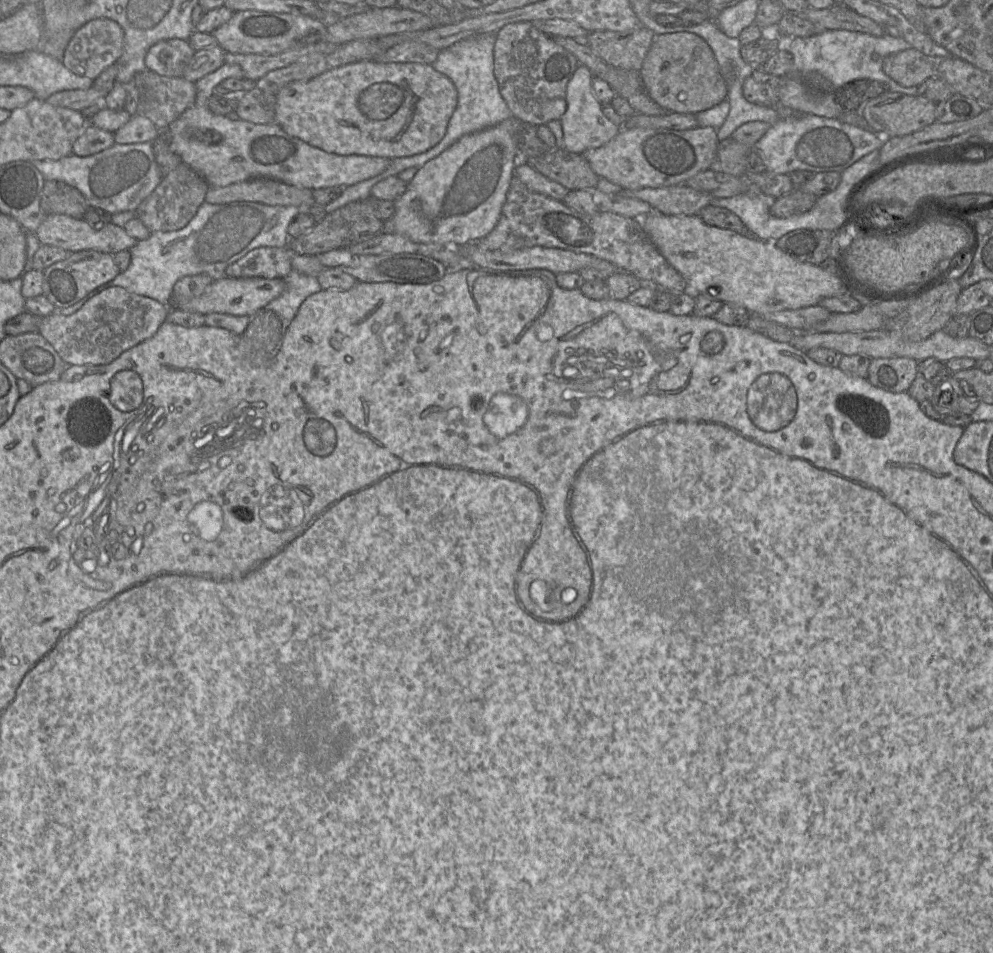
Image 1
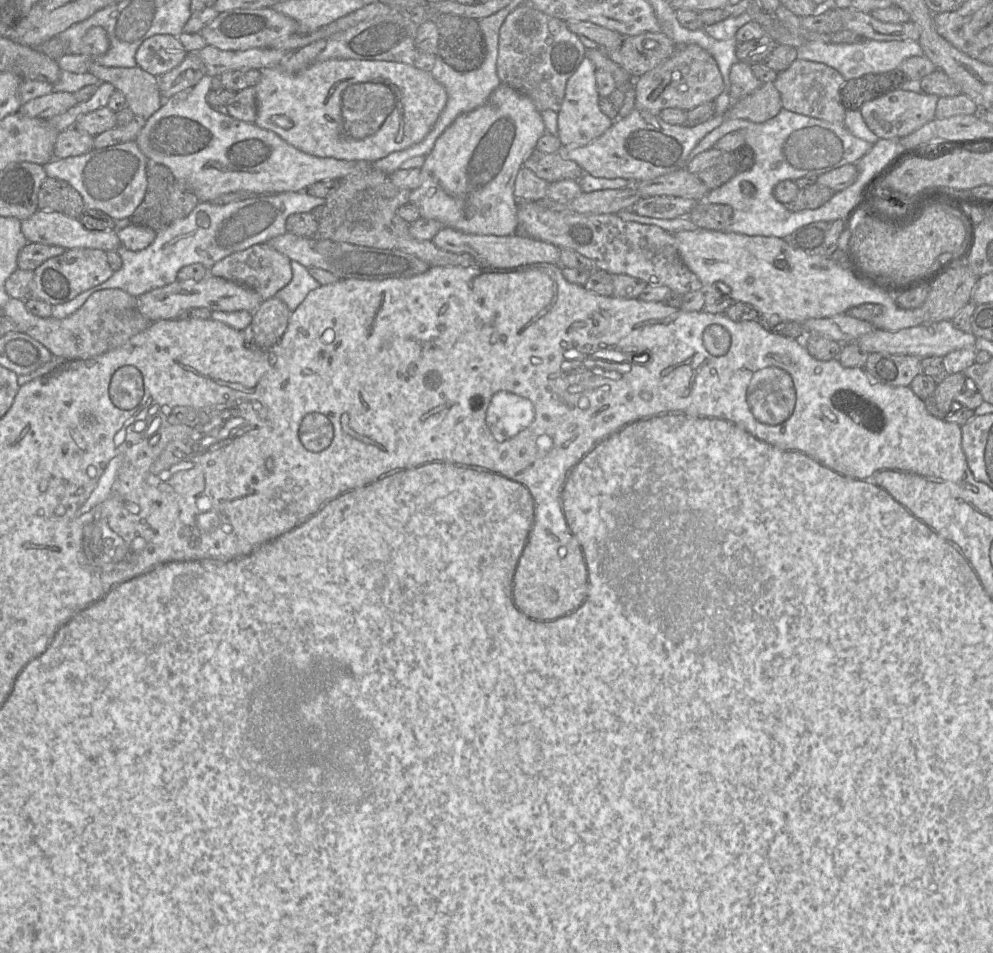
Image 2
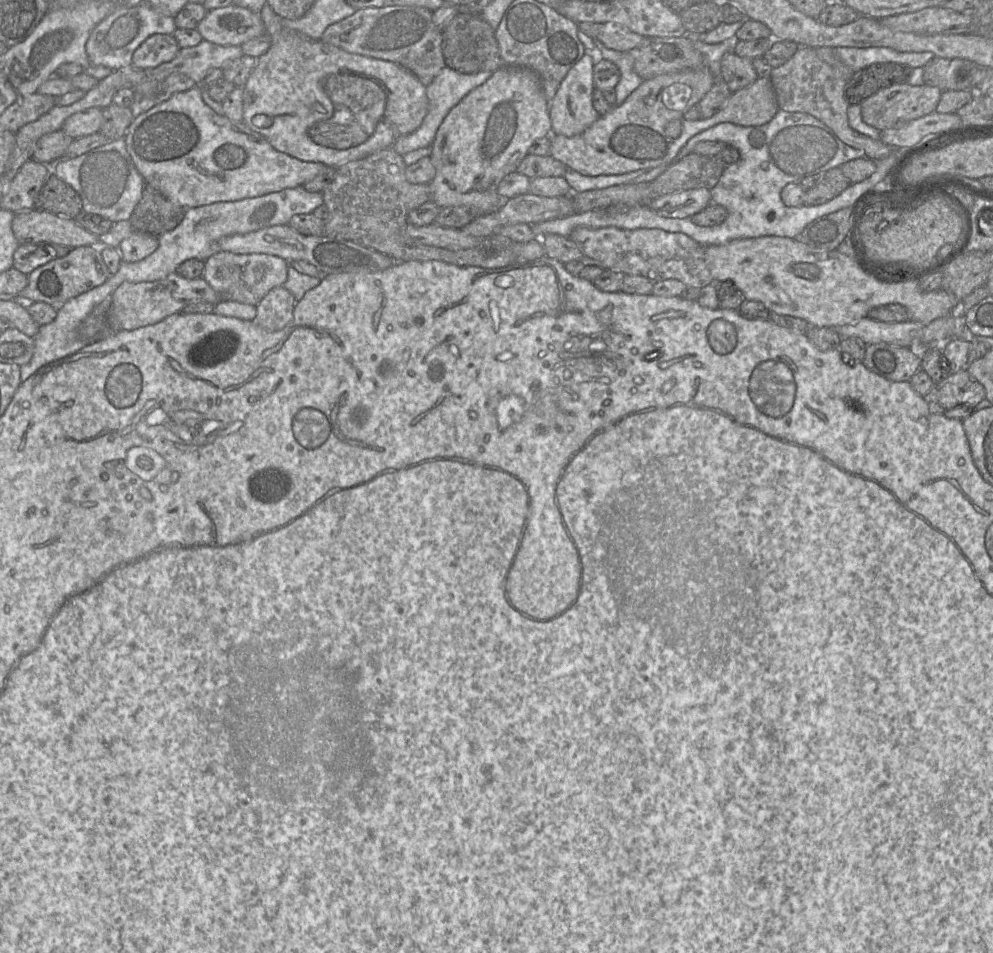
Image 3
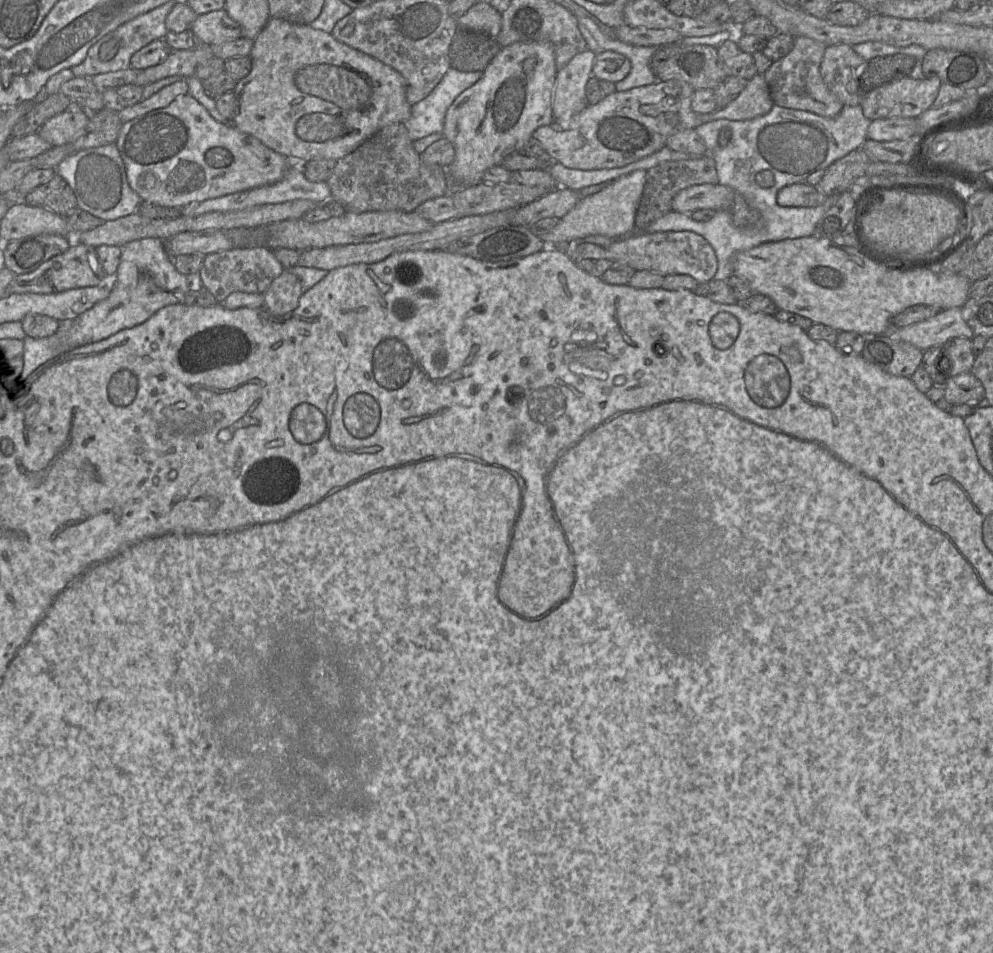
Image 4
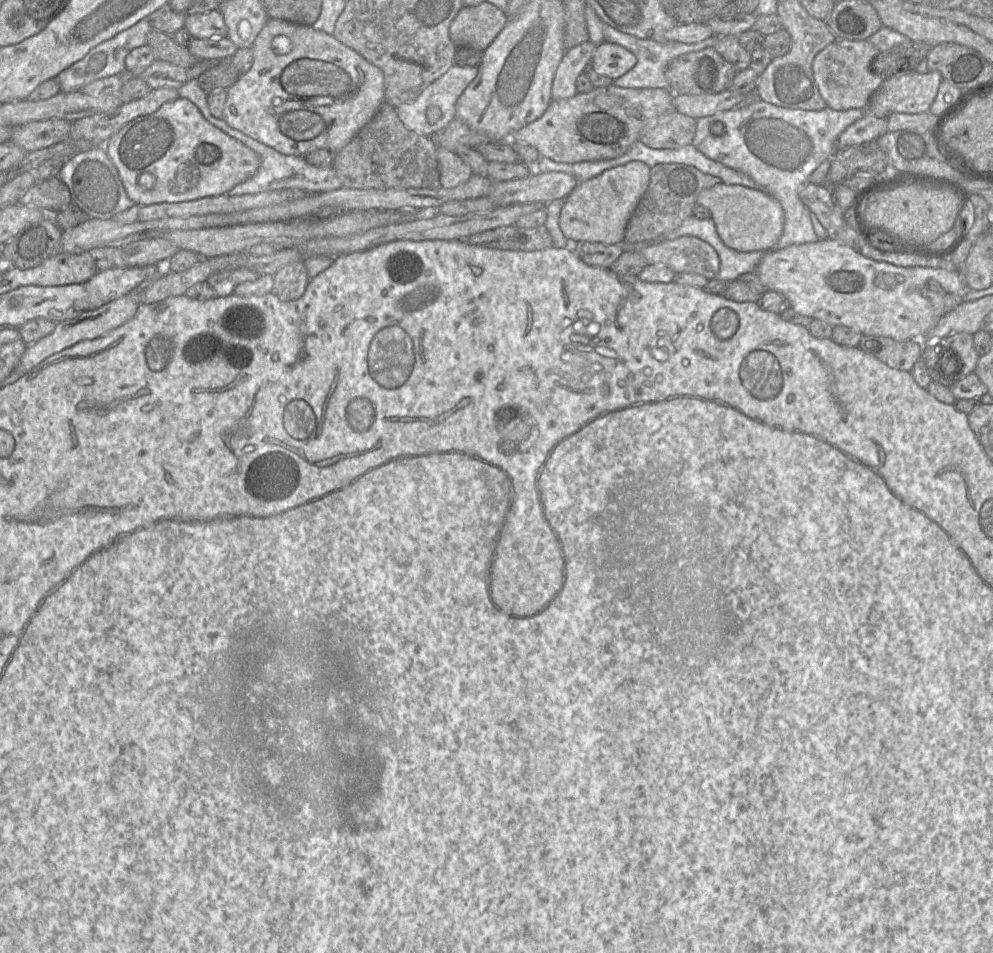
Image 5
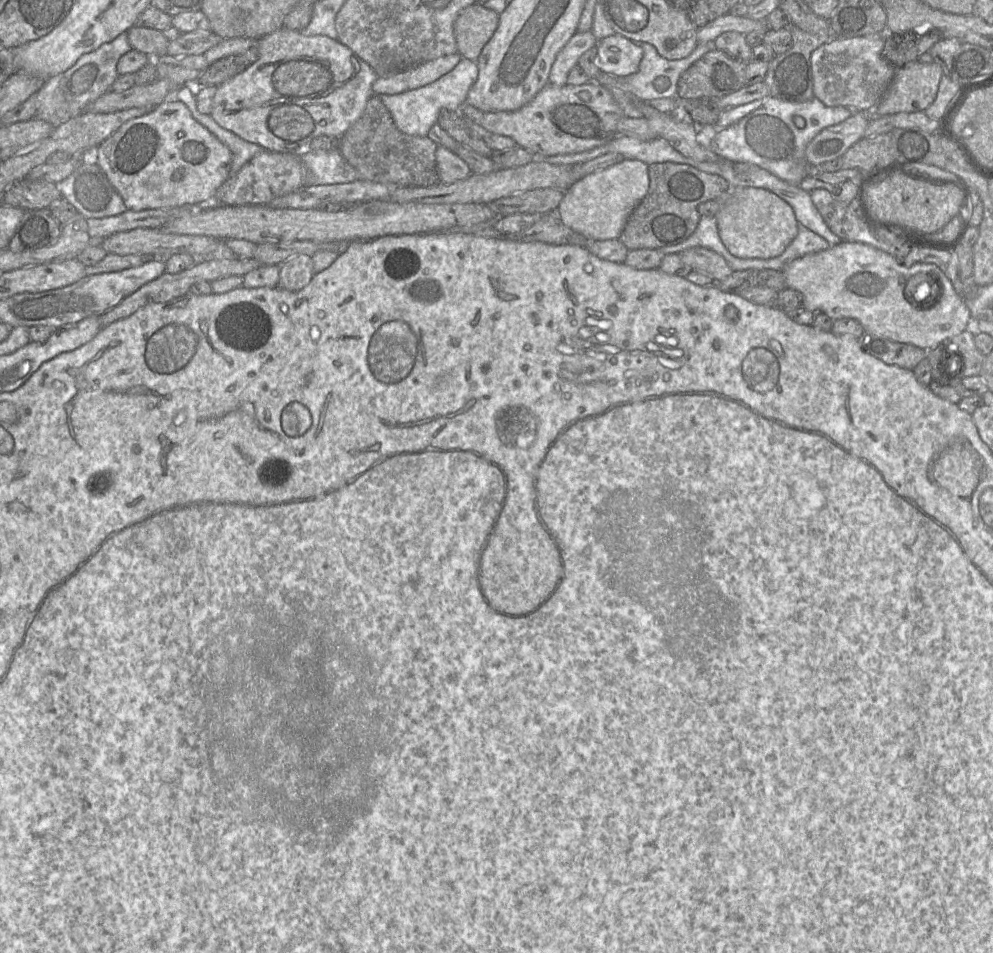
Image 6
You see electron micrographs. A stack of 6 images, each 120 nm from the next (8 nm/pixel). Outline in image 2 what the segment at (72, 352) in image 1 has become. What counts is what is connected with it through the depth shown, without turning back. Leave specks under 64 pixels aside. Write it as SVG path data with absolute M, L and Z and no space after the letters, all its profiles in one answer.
M104 289L93 293L76 312L64 319L35 316L27 309L25 300L13 298L10 298L4 306L3 315L14 321L18 332L28 334L45 346L54 357L64 359L64 361L88 359L102 355L125 344L131 337L144 331L152 323L138 310L137 299L120 289Z

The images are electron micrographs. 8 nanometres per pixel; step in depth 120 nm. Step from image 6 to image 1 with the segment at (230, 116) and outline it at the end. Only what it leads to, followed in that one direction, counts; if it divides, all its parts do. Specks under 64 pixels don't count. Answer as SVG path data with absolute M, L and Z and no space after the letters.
M362 60L283 87L276 94L274 123L326 153L394 159L436 146L446 134L457 103L453 82L431 64Z

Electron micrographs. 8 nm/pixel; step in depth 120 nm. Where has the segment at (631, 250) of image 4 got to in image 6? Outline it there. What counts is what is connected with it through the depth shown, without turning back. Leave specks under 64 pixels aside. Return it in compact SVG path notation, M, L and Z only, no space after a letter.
M693 247L678 254L693 271L706 274L714 280L714 283L723 280L733 272L720 254L707 248Z

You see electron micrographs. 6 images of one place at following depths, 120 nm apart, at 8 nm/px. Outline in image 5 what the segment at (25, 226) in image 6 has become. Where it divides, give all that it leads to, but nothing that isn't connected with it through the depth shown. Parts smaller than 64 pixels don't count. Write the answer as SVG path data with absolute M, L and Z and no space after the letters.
M48 218L29 225L2 245L3 266L19 269L38 266L58 253L62 231Z

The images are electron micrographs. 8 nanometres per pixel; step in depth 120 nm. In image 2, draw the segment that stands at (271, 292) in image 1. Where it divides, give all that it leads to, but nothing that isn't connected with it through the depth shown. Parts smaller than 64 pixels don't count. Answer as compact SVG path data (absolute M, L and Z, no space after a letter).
M208 275L201 281L175 281L169 285L148 291L137 299L138 310L150 321L174 319L191 308L207 308L211 311L254 312L263 299L254 290L232 281Z

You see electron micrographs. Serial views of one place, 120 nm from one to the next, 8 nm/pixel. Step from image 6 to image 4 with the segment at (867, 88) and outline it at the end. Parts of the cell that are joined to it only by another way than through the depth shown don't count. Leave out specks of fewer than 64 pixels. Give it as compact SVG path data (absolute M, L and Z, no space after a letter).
M836 44L825 49L820 66L822 79L844 105L861 104L862 93L858 89L857 80L867 62L849 44Z

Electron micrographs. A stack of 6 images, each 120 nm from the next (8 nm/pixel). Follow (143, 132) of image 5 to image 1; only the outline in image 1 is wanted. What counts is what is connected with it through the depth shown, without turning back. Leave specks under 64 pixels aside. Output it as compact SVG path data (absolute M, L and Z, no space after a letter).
M224 63L195 82L194 105L166 130L171 150L210 187L226 187L253 178L269 178L312 191L335 186L348 187L381 174L389 166L391 160L388 158L326 153L288 135L277 123L232 121L225 116L211 113L207 108L207 101L213 95L213 89L228 78L244 78L241 67Z

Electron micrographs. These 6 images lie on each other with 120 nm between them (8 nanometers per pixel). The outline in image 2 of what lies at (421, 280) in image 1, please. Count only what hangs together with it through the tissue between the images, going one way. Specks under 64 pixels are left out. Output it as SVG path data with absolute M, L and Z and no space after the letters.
M289 232L275 237L265 244L286 255L291 261L296 261L306 268L326 270L338 279L405 279L423 274L431 267L416 256L400 250L366 247L331 240L318 240L314 237L306 238Z

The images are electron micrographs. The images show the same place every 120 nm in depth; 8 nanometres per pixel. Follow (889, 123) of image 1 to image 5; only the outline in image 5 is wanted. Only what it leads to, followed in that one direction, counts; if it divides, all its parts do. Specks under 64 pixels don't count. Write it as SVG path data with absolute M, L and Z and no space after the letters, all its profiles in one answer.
M901 71L885 79L870 97L865 114L888 118L894 113L919 114L929 111L942 77L939 71L920 74Z

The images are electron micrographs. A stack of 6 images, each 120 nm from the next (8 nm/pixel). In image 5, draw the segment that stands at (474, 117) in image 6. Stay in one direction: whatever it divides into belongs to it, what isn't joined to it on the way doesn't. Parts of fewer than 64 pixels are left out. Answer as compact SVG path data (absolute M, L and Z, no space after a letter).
M613 84L594 88L589 93L576 93L571 98L552 100L545 113L534 122L510 134L511 143L528 144L538 150L541 157L555 162L576 163L613 159L623 155L636 141L648 122L674 110L675 93L670 89L629 89Z

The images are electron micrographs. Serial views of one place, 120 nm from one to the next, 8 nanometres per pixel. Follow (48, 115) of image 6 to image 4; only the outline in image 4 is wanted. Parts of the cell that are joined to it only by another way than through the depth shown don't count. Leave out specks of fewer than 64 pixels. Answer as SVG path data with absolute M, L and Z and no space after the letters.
M176 1L165 4L125 22L112 32L103 36L87 52L82 63L70 68L74 77L92 77L98 74L125 70L130 67L133 54L154 40L164 39L168 33L165 20Z

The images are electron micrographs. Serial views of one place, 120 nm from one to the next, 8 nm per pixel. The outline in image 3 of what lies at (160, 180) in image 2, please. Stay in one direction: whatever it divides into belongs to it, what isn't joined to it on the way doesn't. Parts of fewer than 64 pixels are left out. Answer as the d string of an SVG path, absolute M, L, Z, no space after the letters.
M145 185L142 198L129 222L134 232L160 236L178 226L185 213L186 208L174 204L159 191Z

